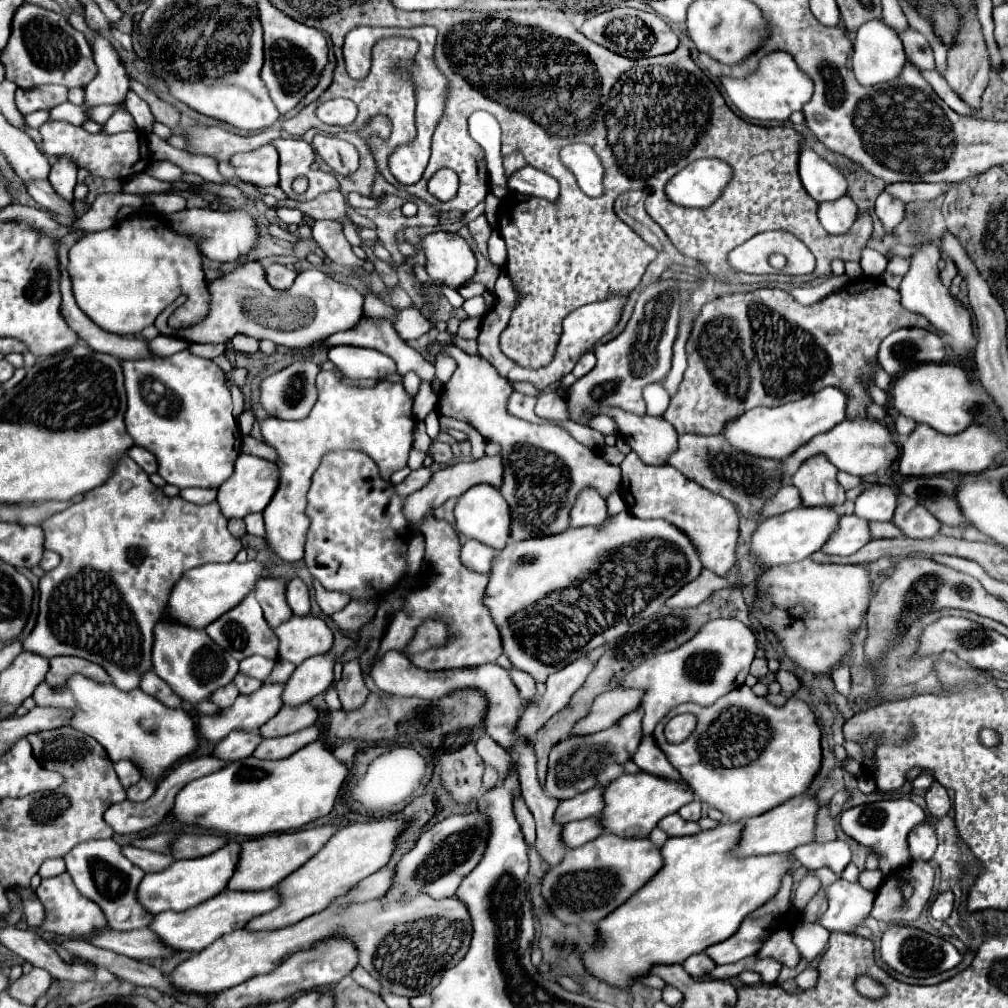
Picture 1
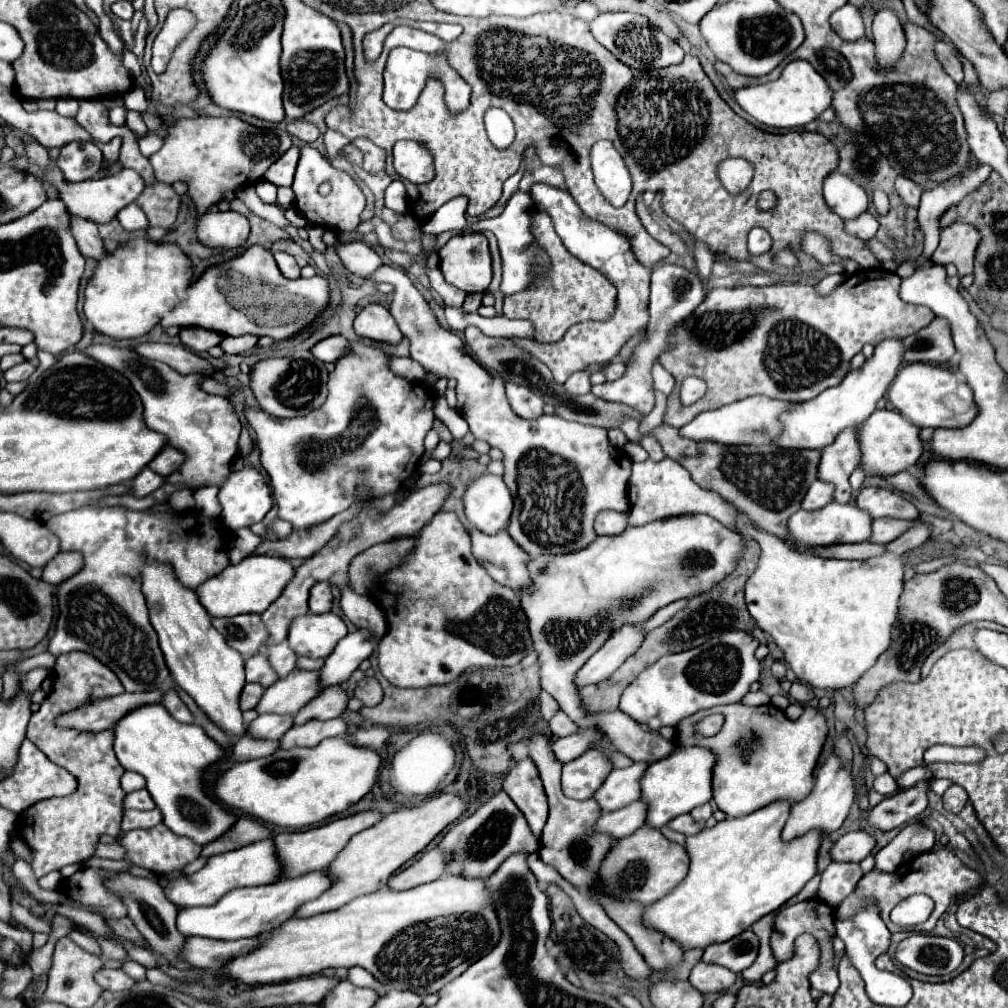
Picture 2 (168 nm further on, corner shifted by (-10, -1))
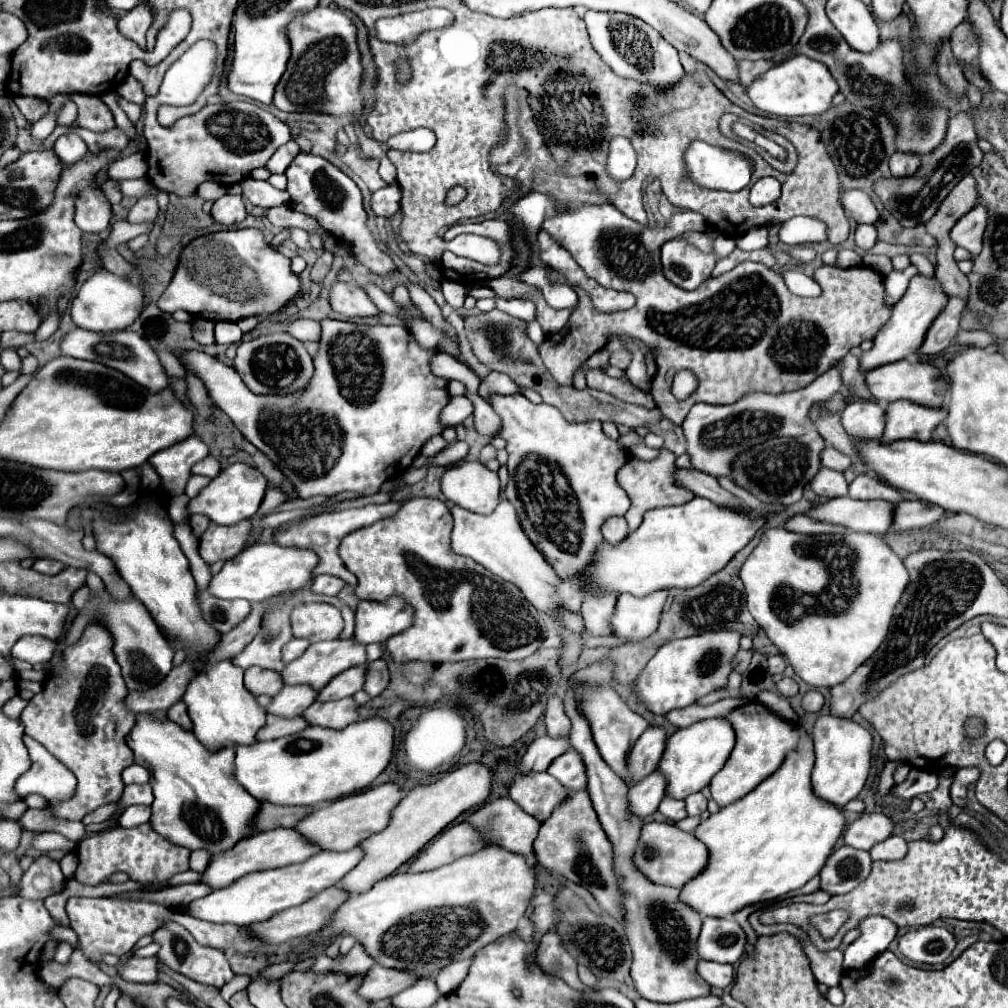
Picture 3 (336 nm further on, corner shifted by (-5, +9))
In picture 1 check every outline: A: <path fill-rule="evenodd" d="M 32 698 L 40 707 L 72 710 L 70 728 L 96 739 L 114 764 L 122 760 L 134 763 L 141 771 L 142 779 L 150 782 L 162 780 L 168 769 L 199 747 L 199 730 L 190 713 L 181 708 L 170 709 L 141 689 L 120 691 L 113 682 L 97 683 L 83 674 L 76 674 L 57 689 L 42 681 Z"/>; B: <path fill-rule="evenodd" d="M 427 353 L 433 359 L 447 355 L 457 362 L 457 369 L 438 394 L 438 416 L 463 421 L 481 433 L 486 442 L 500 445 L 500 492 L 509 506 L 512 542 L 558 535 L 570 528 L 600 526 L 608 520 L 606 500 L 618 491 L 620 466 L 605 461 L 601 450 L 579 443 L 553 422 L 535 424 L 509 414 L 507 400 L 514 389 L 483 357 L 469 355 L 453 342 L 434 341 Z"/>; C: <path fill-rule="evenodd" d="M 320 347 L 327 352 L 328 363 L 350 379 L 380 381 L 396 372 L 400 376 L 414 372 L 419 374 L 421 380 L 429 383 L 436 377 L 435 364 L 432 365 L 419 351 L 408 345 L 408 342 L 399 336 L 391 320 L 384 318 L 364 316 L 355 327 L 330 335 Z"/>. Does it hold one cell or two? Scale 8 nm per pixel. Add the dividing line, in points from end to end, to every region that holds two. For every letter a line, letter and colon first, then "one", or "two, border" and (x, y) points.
A: one
B: two, border (606, 499), (592, 487), (586, 488), (576, 498), (571, 509), (570, 527)
C: two, border (325, 350), (331, 345), (337, 344), (380, 350), (395, 363), (396, 371)

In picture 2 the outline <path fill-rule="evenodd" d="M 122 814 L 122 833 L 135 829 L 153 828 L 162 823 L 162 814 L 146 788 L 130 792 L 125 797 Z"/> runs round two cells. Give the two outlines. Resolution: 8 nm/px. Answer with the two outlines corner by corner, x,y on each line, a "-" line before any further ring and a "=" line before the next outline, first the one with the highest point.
140,788
135,792
130,792
125,797
124,801
124,809
132,809
132,810
152,810
155,808
156,804
151,798
151,794
146,788
=
158,808
152,810
132,810
126,809
122,814
122,833
127,833
135,829
153,828
162,823
162,814

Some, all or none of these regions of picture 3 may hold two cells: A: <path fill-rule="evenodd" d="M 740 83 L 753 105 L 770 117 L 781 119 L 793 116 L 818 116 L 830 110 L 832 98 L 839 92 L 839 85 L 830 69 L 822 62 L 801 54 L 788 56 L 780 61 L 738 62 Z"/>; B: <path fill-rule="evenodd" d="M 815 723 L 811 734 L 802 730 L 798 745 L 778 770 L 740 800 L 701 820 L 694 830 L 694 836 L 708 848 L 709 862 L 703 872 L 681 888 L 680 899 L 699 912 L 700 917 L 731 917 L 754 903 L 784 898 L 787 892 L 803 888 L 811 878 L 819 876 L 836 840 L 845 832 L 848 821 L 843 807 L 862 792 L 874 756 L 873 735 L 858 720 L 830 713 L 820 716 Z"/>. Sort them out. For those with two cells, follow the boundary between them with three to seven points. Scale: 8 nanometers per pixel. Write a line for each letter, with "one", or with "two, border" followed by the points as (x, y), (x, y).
A: two, border (778, 61), (762, 74), (745, 88)
B: two, border (811, 734), (814, 750), (814, 762), (810, 774), (812, 789), (820, 797), (842, 809)

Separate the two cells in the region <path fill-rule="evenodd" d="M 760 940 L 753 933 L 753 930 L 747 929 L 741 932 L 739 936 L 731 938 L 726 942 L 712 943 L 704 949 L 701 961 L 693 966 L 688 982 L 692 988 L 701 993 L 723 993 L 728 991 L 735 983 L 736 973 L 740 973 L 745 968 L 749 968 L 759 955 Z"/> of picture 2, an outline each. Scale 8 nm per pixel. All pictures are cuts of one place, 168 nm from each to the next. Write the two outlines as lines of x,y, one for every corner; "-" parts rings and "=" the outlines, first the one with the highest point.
747,929
731,940
707,946
701,961
720,964
733,972
740,973
755,962
759,955
759,948
758,936
753,933
753,930
=
697,961
690,974
688,982
701,993
723,993
732,987
736,979
736,972
720,964
703,961

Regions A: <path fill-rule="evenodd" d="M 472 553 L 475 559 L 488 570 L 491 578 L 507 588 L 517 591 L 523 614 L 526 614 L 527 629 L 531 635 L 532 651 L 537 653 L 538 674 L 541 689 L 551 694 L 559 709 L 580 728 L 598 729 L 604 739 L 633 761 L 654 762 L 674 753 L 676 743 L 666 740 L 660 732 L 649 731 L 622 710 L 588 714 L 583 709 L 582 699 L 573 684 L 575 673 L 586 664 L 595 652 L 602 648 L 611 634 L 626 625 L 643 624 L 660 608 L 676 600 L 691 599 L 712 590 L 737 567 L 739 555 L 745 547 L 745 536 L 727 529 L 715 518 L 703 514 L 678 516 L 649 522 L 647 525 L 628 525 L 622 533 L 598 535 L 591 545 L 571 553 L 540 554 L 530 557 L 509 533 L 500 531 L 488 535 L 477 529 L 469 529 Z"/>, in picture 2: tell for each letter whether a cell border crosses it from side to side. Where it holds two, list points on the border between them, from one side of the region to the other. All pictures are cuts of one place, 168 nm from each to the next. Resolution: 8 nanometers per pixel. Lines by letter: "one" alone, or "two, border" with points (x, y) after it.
A: two, border (530, 557), (525, 563), (529, 581), (517, 591)

